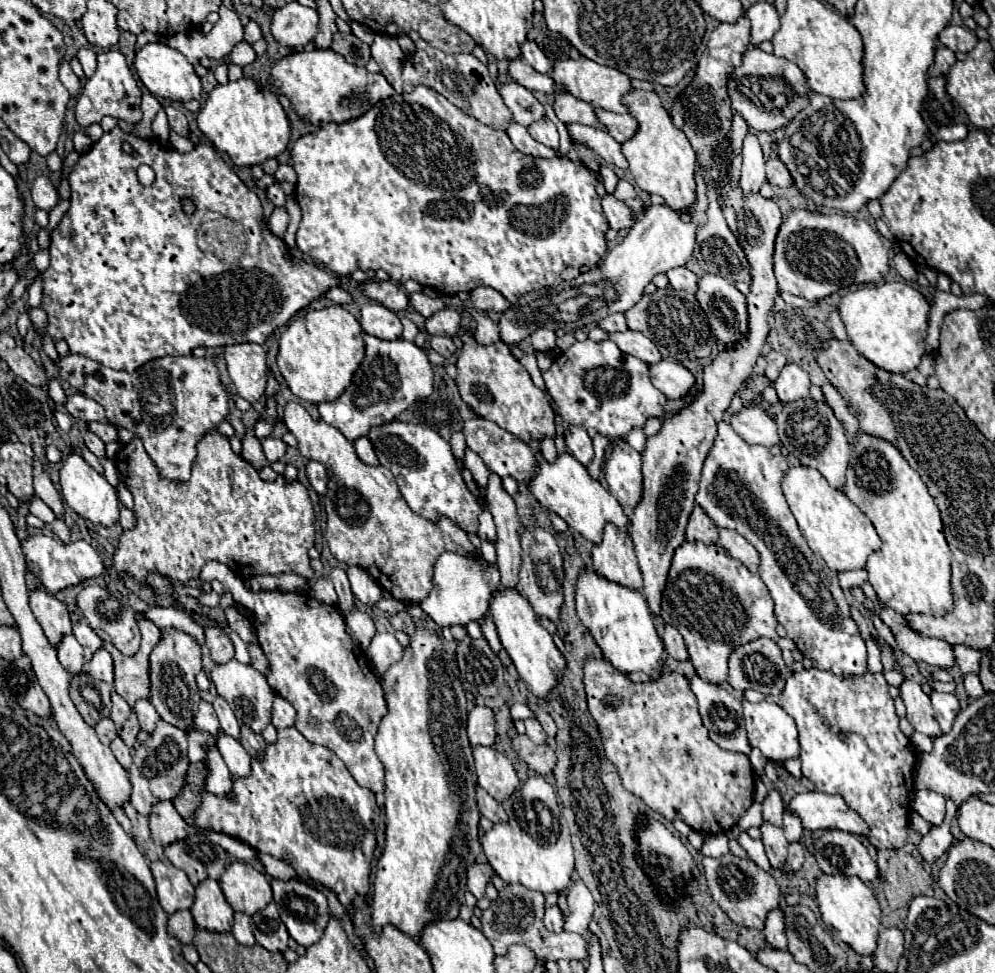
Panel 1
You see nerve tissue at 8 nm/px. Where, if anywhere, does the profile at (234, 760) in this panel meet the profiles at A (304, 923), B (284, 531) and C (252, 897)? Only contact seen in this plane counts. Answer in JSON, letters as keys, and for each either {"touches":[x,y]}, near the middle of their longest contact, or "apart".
{"A":"apart","B":"apart","C":"apart"}

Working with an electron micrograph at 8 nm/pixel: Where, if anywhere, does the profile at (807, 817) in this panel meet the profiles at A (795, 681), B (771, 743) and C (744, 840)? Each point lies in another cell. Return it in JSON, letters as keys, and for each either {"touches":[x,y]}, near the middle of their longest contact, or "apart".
{"A":{"touches":[849,807]},"B":"apart","C":"apart"}

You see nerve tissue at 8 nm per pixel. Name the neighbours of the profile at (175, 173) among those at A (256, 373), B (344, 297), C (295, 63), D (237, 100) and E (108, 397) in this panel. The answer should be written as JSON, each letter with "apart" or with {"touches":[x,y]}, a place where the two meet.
{"A":{"touches":[245,342]},"B":{"touches":[332,288]},"C":"apart","D":{"touches":[222,154]},"E":{"touches":[126,370]}}

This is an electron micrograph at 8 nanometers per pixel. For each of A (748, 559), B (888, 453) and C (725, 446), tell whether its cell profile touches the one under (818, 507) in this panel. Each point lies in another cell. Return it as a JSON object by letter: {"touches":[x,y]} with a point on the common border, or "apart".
{"A":"apart","B":{"touches":[870,522]},"C":{"touches":[796,521]}}

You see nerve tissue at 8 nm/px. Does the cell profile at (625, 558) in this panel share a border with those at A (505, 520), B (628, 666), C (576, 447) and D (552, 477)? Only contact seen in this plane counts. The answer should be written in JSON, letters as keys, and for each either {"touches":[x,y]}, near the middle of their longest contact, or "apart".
{"A":"apart","B":{"touches":[613,580]},"C":"apart","D":{"touches":[615,525]}}

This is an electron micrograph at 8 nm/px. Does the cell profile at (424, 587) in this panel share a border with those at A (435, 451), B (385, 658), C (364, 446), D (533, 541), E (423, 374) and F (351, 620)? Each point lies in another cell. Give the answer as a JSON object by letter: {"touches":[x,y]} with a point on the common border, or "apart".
{"A":{"touches":[415,510]},"B":"apart","C":{"touches":[360,459]},"D":"apart","E":{"touches":[336,428]},"F":"apart"}

